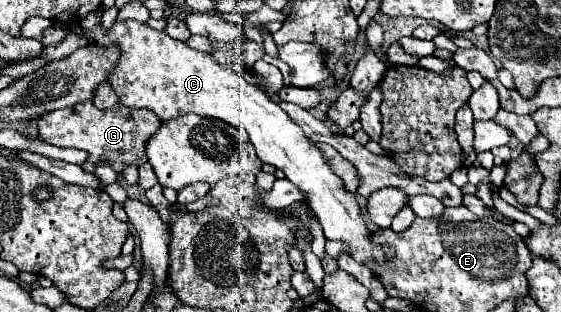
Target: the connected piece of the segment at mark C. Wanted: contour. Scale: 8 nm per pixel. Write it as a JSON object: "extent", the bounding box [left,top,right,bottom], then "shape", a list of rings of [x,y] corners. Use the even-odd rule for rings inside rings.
{"extent":[86,20,388,266],"shape":[[[136,20],[114,22],[108,32],[96,26],[92,32],[86,32],[86,36],[92,44],[120,46],[122,56],[114,66],[110,86],[124,106],[148,108],[162,122],[192,112],[198,116],[226,120],[236,128],[246,130],[260,160],[282,170],[284,176],[304,194],[306,204],[318,216],[324,228],[326,240],[346,244],[350,248],[350,256],[364,266],[388,264],[380,244],[372,240],[374,232],[368,230],[356,196],[346,190],[344,180],[332,170],[316,142],[306,138],[304,130],[300,130],[300,126],[296,126],[296,122],[292,122],[280,104],[272,102],[264,90],[252,86],[230,68],[220,66],[210,54],[194,50],[186,46],[186,42],[174,40],[168,34]]]}

